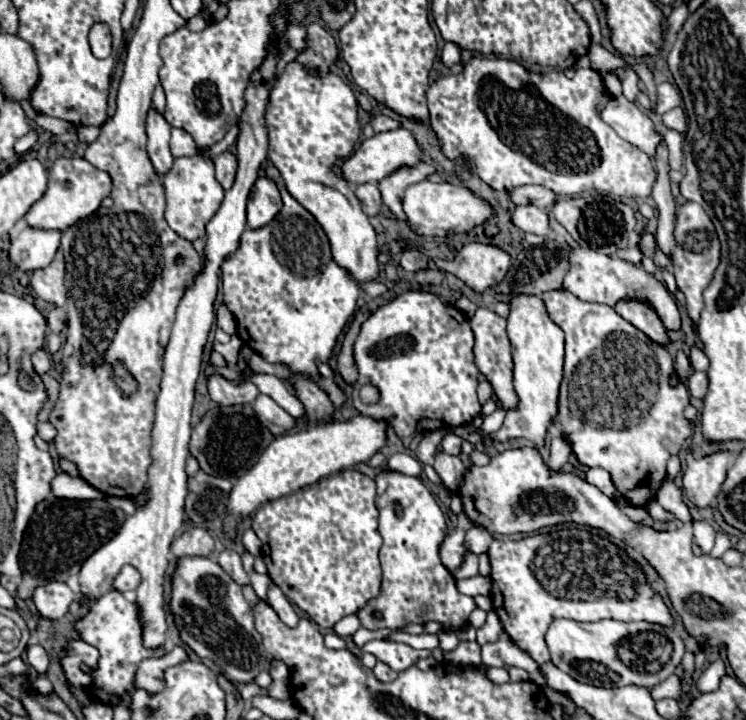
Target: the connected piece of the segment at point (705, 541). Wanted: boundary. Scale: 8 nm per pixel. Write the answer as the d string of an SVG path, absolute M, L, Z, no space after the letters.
M694 521L694 543L698 543L704 553L710 553L710 549L712 549L712 527L706 521Z

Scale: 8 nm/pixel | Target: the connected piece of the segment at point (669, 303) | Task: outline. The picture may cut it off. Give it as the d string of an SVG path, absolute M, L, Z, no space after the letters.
M572 249L572 257L570 257L570 271L566 273L563 281L563 288L574 293L578 299L582 301L594 303L606 303L606 305L614 305L618 299L642 299L648 301L658 317L664 321L664 327L668 331L672 329L680 329L680 311L677 307L674 297L670 297L670 293L664 289L664 285L660 285L660 281L646 273L640 265L634 263L626 263L626 261L614 261L606 255L600 255L592 249Z

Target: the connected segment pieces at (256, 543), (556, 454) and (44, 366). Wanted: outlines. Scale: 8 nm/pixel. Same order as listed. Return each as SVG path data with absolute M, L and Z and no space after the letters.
M248 529L248 531L244 533L242 543L244 543L244 547L246 547L246 551L248 551L250 555L260 557L260 547L262 547L262 543L260 543L260 539L256 537L256 533L254 533L252 529Z
M552 433L550 459L546 461L546 467L548 467L552 473L558 473L558 471L566 465L570 453L572 453L572 447L568 445L568 441L564 441L564 437L560 437L558 433Z
M40 349L40 351L36 351L36 353L32 355L32 363L34 363L34 367L36 367L36 371L38 371L40 375L48 373L50 367L52 367L52 361L48 359L48 353L46 353L44 349Z

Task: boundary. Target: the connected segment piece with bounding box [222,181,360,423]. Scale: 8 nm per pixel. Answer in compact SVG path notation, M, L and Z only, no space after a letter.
M278 181L278 189L282 193L282 211L272 219L272 223L264 225L262 229L246 229L240 237L238 249L224 259L222 263L222 293L224 303L234 313L238 323L238 337L256 353L260 353L270 363L286 363L294 377L290 379L296 397L304 403L306 415L312 423L330 421L334 413L334 405L328 395L318 387L318 369L316 361L328 361L332 349L336 345L338 335L342 333L344 325L356 311L360 287L352 275L340 267L330 253L330 241L320 227L320 223L286 191L284 183Z

